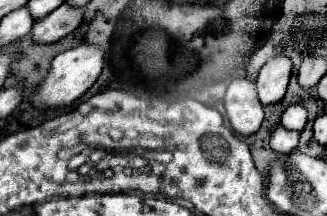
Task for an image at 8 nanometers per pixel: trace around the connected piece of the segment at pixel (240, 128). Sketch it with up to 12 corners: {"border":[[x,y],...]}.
{"border":[[233,79],[225,113],[239,135],[257,133],[263,107],[255,83]]}

